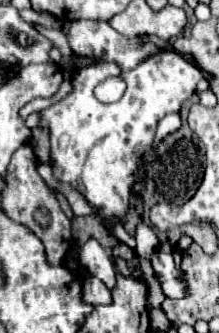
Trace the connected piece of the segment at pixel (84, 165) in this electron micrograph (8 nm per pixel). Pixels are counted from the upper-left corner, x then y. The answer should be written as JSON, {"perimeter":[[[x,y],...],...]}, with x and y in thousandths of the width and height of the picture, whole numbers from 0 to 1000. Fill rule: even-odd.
{"perimeter":[[[785,147],[694,165],[603,213],[539,213],[521,189],[374,201],[329,237],[338,273],[292,303],[192,333],[183,375],[228,387],[228,495],[247,526],[338,556],[420,616],[457,622],[484,658],[548,664],[584,634],[621,495],[667,441],[694,441],[721,363],[767,339],[813,339],[822,315],[877,291],[913,237],[922,213]],[[484,231],[575,237],[575,273],[539,309],[475,315],[420,279]]]}

